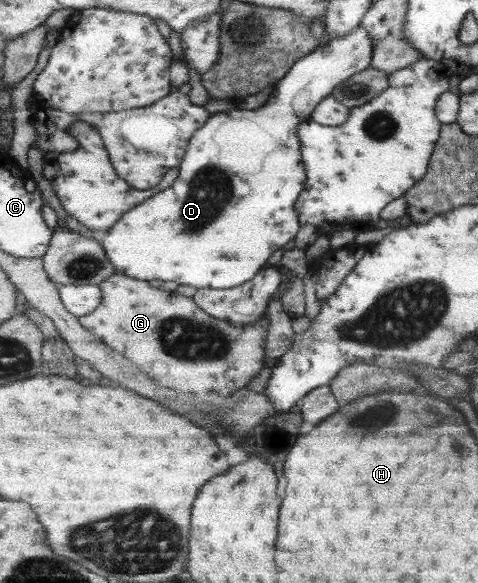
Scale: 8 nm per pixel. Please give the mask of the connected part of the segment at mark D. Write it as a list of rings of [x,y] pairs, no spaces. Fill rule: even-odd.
[[[356,26],[345,36],[315,46],[278,82],[276,91],[264,105],[251,110],[234,108],[213,114],[191,139],[179,166],[180,177],[163,192],[126,212],[108,230],[102,245],[118,272],[139,280],[166,280],[201,289],[230,289],[253,280],[268,264],[273,252],[295,240],[301,228],[297,202],[306,189],[307,173],[299,125],[308,121],[314,106],[329,96],[335,86],[370,67],[371,43],[366,30]]]

